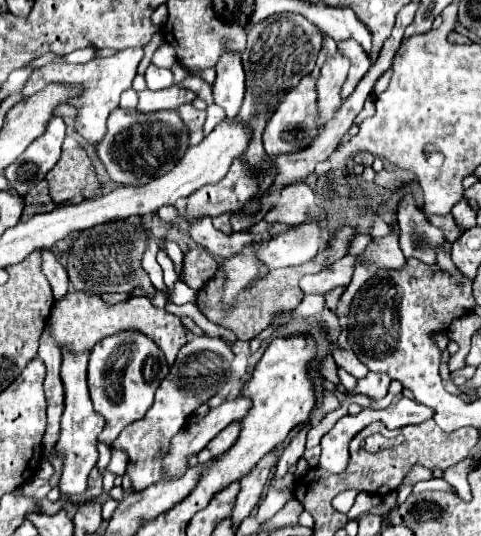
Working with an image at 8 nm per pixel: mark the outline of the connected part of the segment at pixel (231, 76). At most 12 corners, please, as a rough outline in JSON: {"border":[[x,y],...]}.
{"border":[[225,52],[215,66],[215,104],[235,118],[245,96],[239,54]]}

